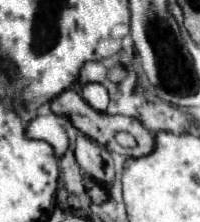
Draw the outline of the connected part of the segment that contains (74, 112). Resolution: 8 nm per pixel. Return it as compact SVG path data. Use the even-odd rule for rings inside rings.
M71 88L65 90L65 92L61 92L57 98L53 98L53 100L49 102L49 108L51 108L51 112L55 112L57 116L67 118L77 130L81 130L85 136L93 138L95 142L99 142L101 146L105 146L105 148L111 150L111 152L117 152L117 154L123 154L123 156L129 156L129 158L141 158L141 156L147 156L149 152L153 152L153 148L155 148L155 134L149 132L149 130L141 124L141 120L131 118L131 116L111 116L111 114L105 114L105 112L97 112L97 110L93 110L93 108L81 98L79 92L75 92L75 90L71 90ZM121 132L131 134L131 136L135 138L135 146L131 146L131 148L121 146L121 144L117 142L117 138L115 138L115 136L121 134Z

